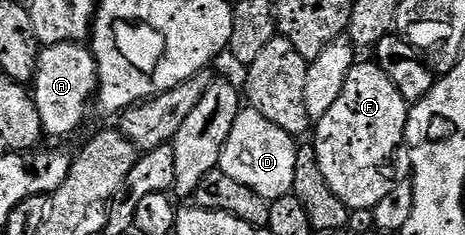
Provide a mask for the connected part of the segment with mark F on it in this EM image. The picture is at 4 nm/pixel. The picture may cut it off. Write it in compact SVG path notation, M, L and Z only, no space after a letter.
M358 60L349 68L339 99L331 103L327 115L316 118L311 143L319 159L319 171L323 171L327 187L351 211L373 211L402 181L404 173L401 172L407 169L406 158L393 156L405 145L410 108L410 102L399 95L399 87L387 79L379 66L372 60Z

